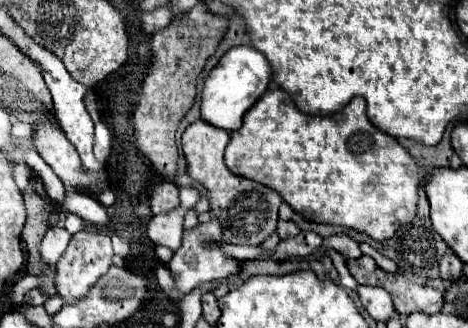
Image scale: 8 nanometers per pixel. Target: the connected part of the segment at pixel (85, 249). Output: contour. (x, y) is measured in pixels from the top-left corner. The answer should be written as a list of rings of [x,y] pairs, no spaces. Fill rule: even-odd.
[[[81,229],[71,237],[67,251],[61,255],[57,263],[57,273],[55,273],[57,293],[63,297],[65,303],[73,303],[85,297],[85,291],[89,291],[93,283],[97,283],[97,279],[109,271],[111,259],[113,259],[113,249],[109,235],[93,229]]]

